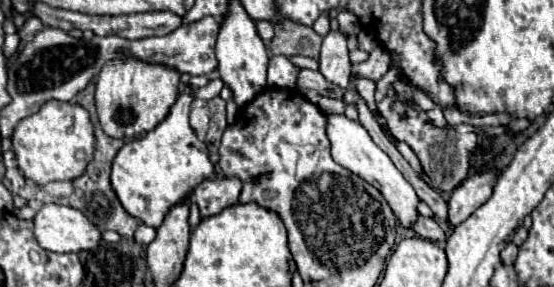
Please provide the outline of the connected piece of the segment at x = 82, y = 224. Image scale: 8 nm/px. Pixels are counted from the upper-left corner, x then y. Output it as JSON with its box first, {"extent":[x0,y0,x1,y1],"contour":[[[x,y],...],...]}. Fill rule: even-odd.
{"extent":[33,203,103,253],"contour":[[[47,203],[33,217],[35,237],[39,245],[55,253],[79,253],[95,249],[103,239],[103,231],[95,227],[79,209]]]}

